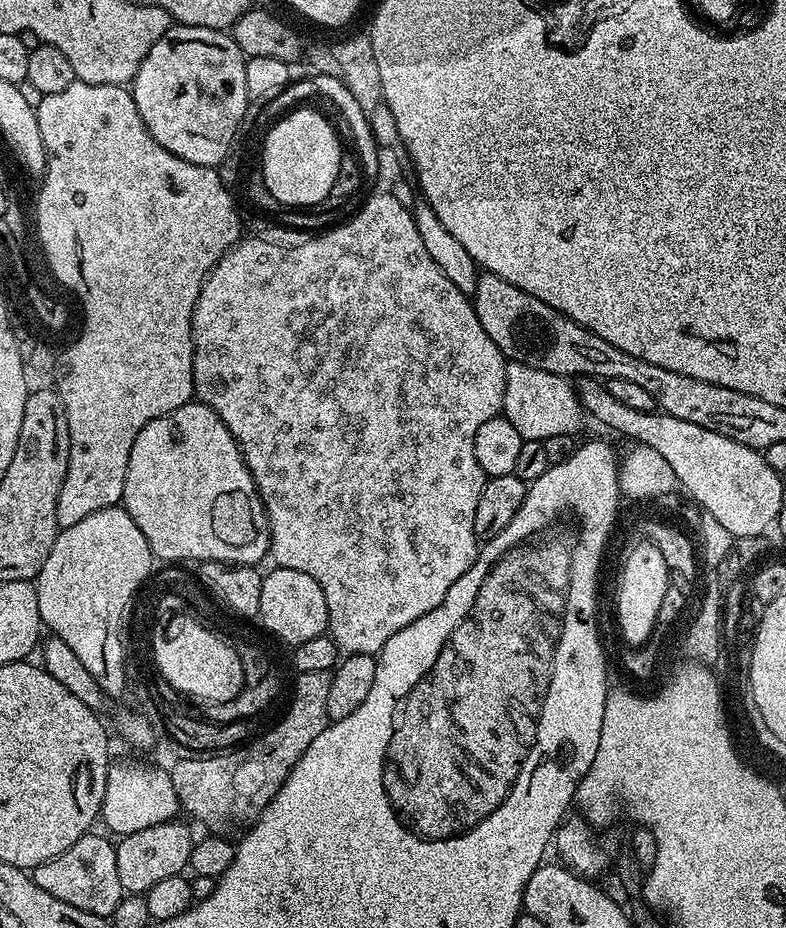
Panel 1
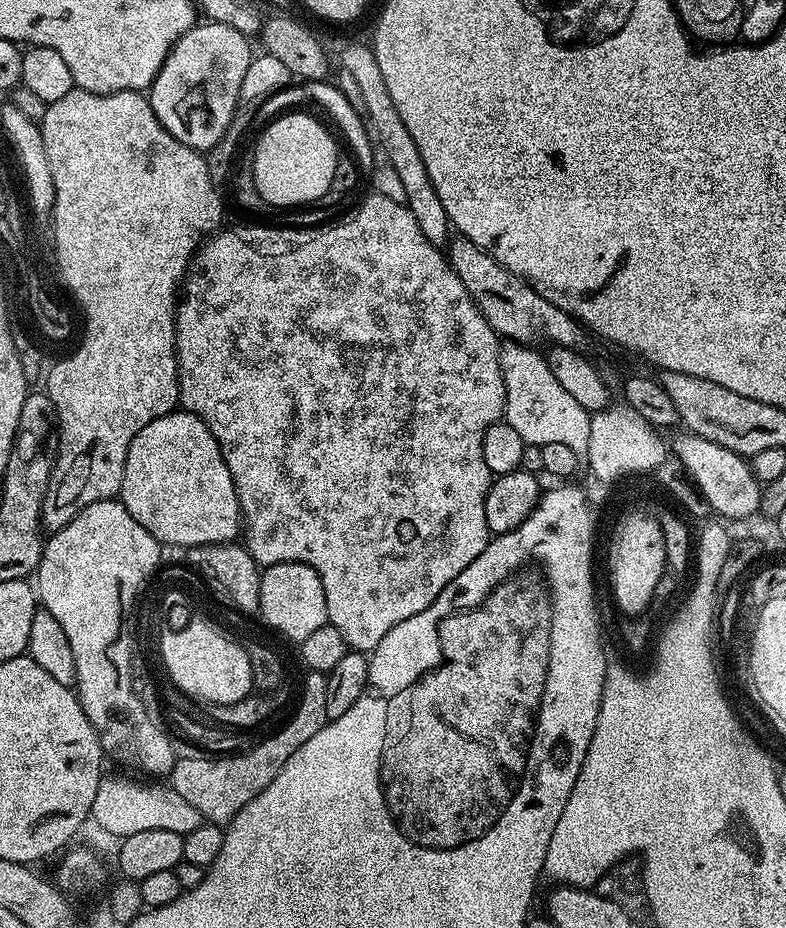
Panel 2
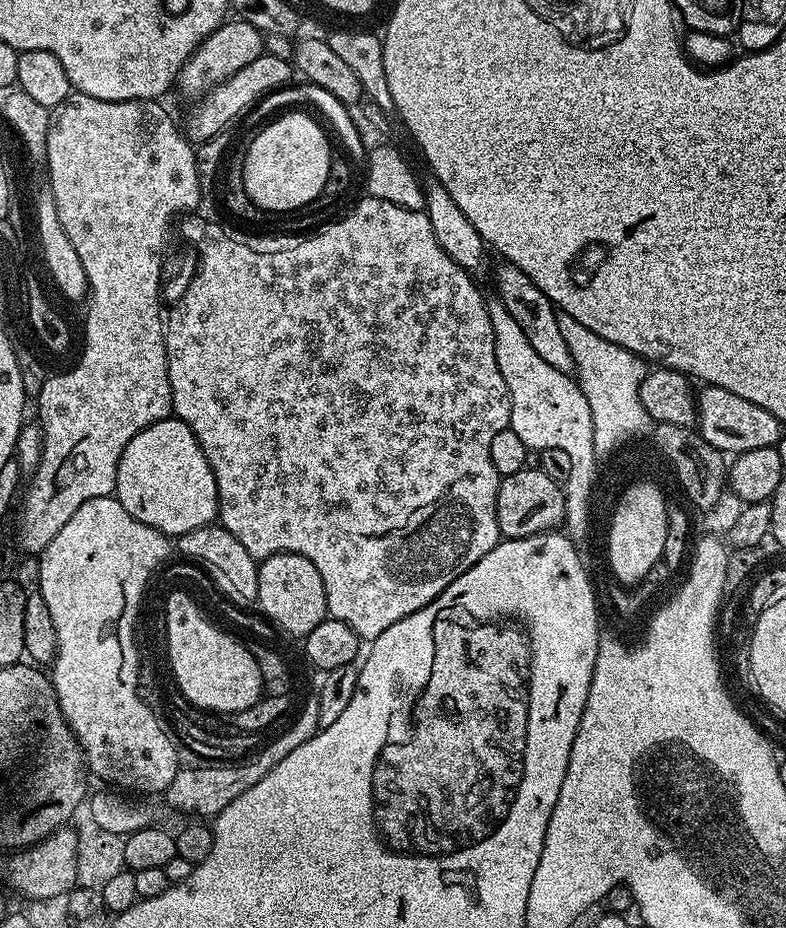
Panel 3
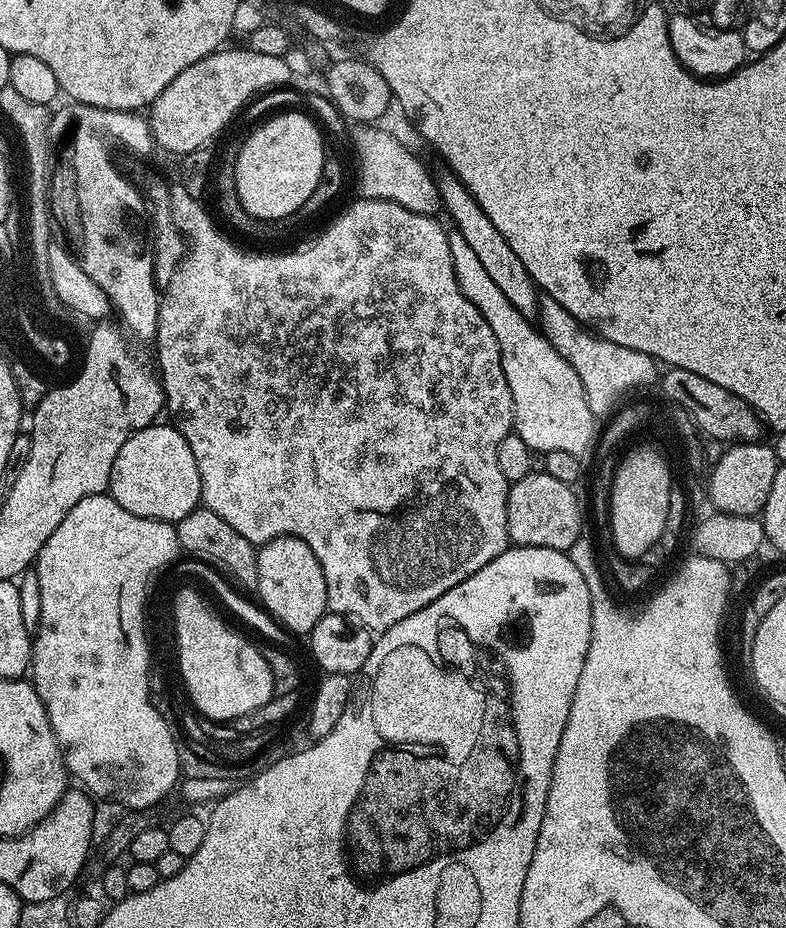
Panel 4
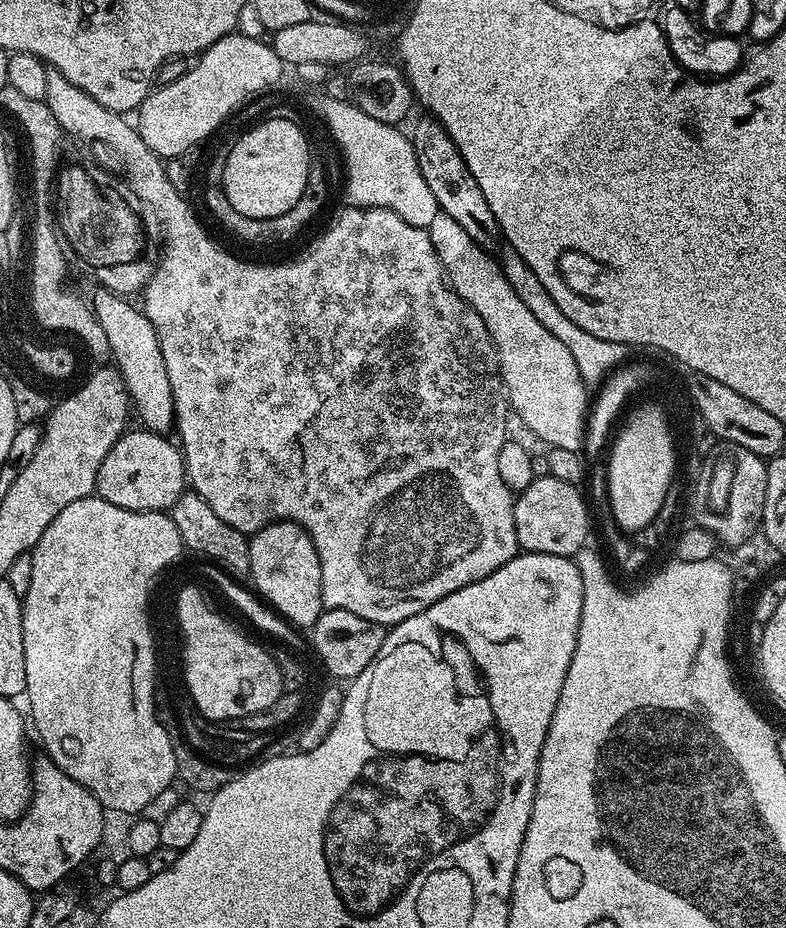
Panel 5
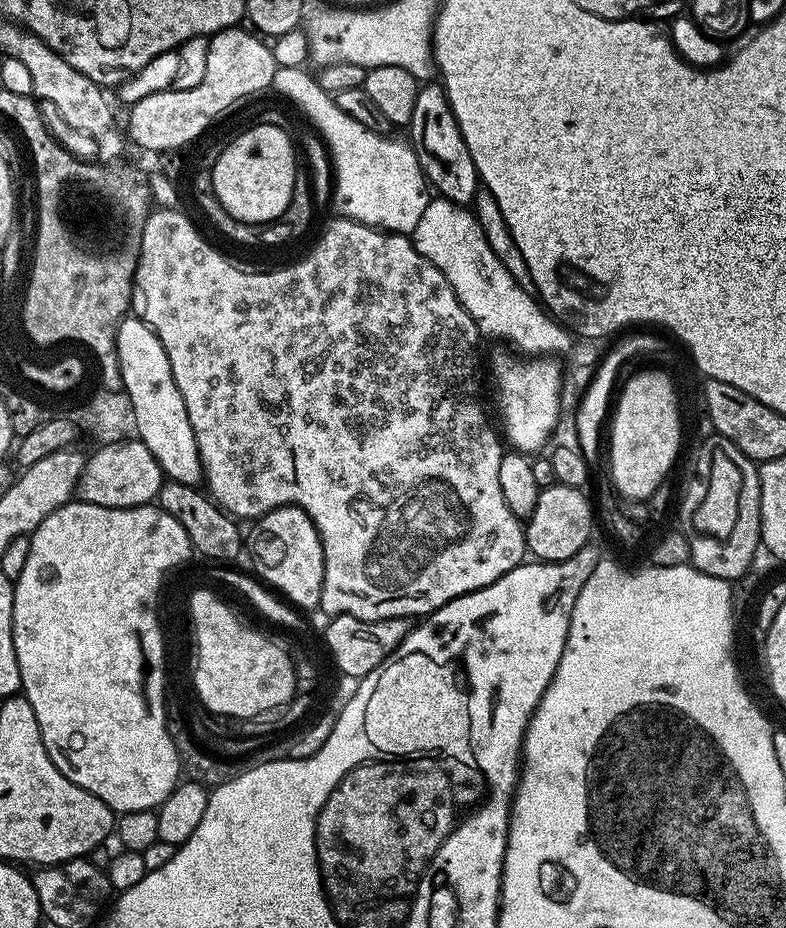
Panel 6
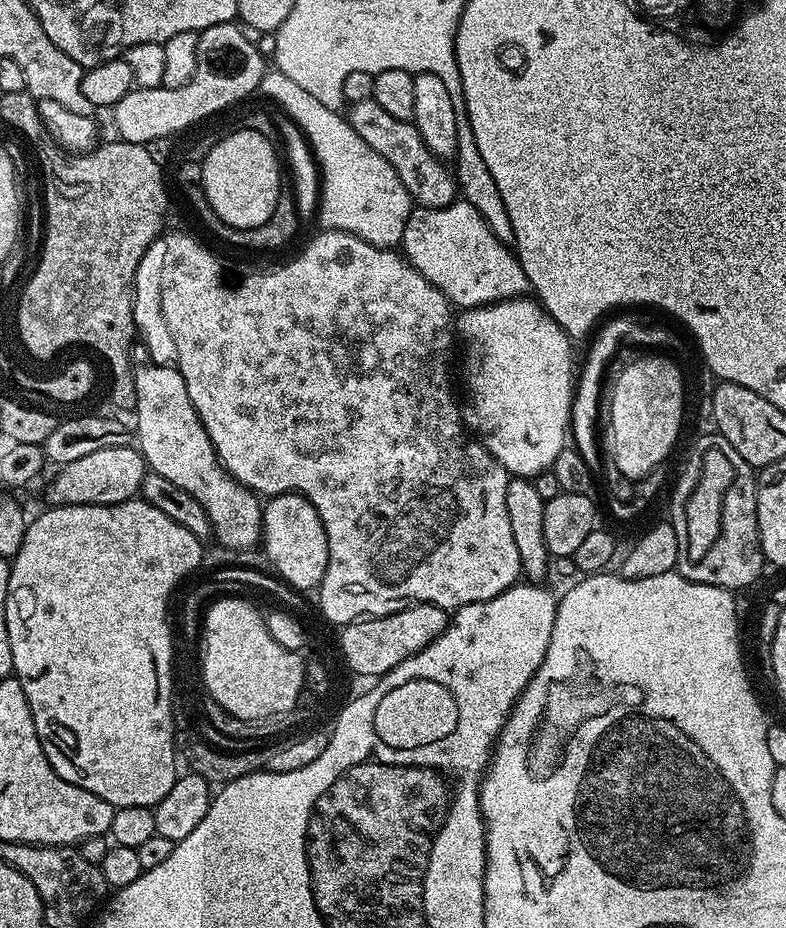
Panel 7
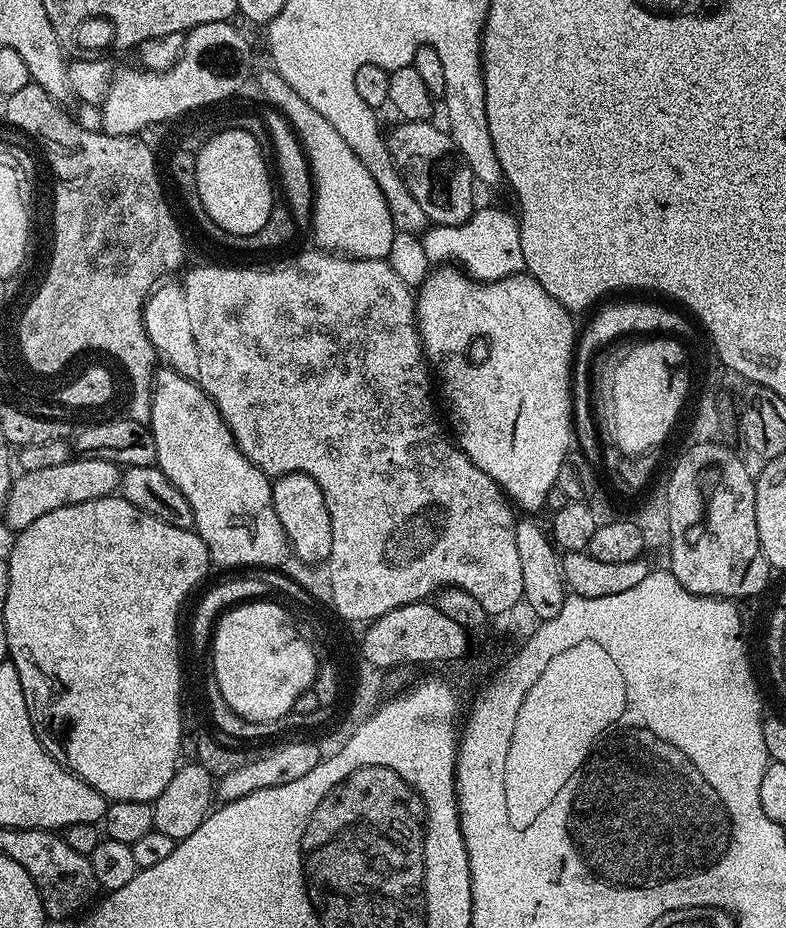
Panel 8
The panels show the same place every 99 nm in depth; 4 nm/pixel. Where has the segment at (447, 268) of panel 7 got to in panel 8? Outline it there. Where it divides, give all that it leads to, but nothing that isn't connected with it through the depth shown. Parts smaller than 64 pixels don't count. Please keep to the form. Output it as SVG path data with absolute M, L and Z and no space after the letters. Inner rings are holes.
M477 207L470 219L458 226L432 224L422 232L420 240L432 266L459 265L473 280L494 282L521 275L525 271L520 221L513 213L511 216L500 208Z

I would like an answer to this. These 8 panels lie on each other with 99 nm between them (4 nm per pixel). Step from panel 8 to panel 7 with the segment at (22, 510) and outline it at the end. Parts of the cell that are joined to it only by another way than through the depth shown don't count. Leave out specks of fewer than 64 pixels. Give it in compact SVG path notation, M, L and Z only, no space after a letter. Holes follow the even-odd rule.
M126 445L97 450L84 458L63 465L48 488L53 505L62 504L121 504L139 493L146 475L144 455L139 447Z

